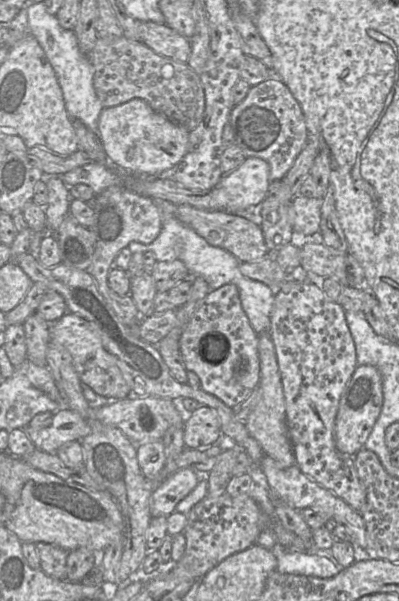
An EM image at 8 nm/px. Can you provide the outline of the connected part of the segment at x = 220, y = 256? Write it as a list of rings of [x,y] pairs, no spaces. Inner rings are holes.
[[[155,200],[162,215],[162,229],[158,237],[150,244],[131,242],[128,245],[131,253],[144,253],[151,251],[157,261],[172,261],[179,259],[187,267],[190,277],[201,276],[208,283],[211,290],[234,282],[239,276],[240,261],[231,253],[220,247],[209,244],[203,237],[197,234],[191,227],[182,223],[176,216],[177,205],[165,201]]]

